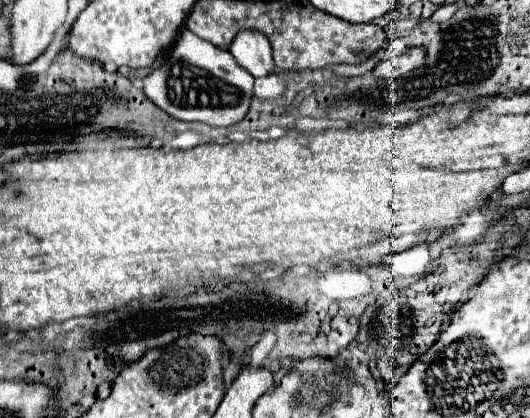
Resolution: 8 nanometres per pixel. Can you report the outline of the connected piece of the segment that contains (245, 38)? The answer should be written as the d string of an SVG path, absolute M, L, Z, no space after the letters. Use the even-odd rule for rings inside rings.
M241 31L233 39L229 53L253 77L265 77L265 75L275 71L271 43L259 31Z

